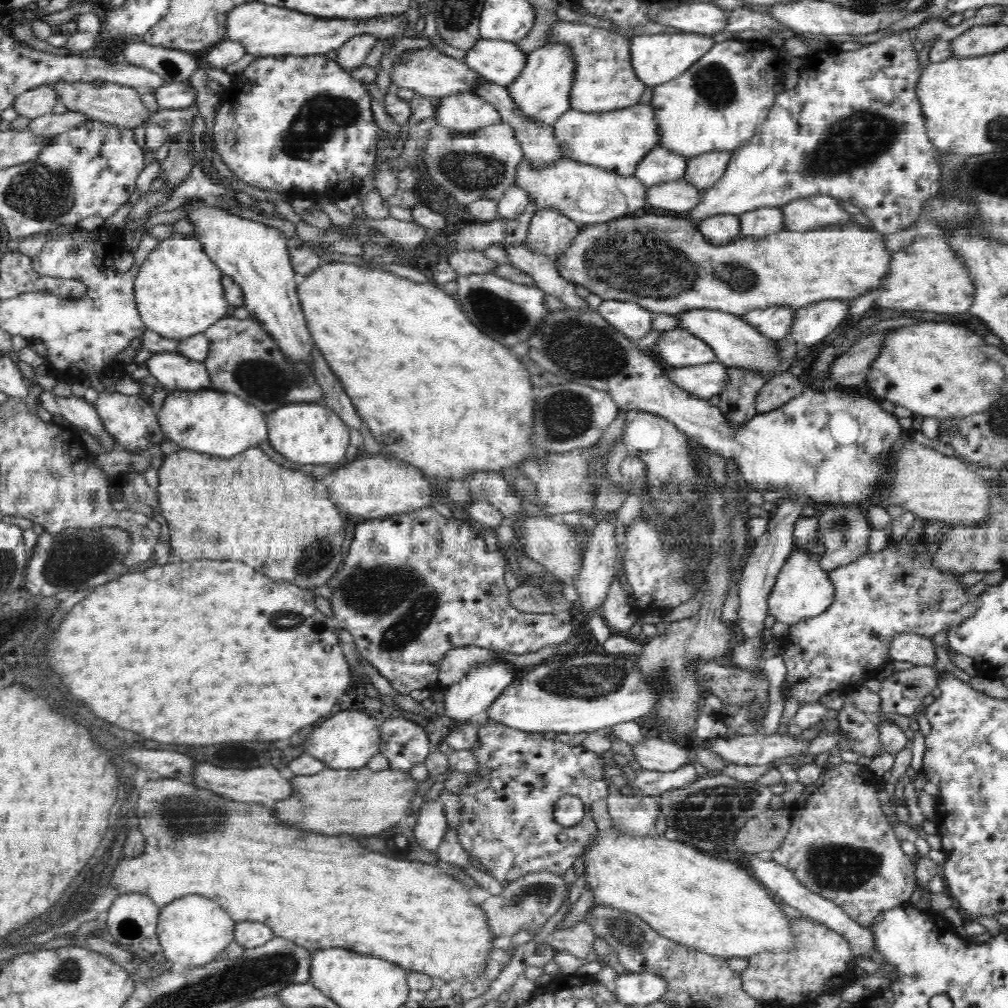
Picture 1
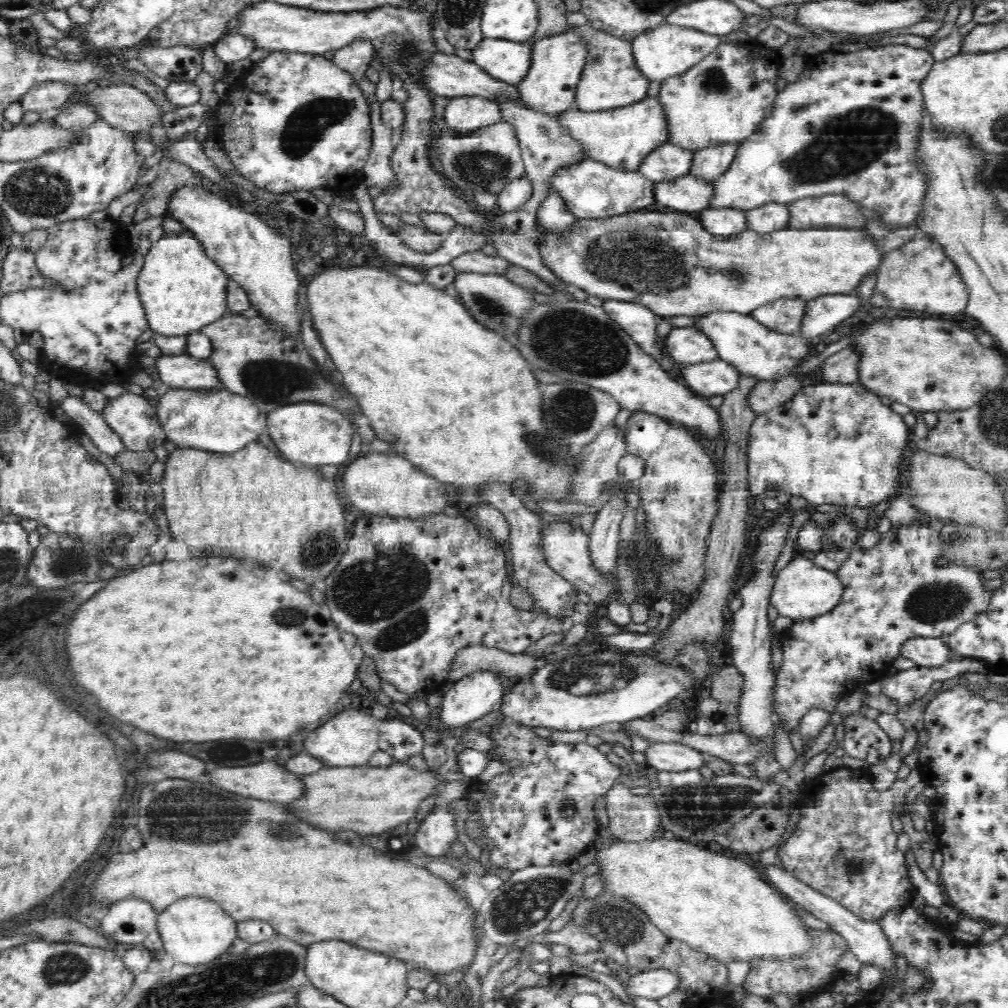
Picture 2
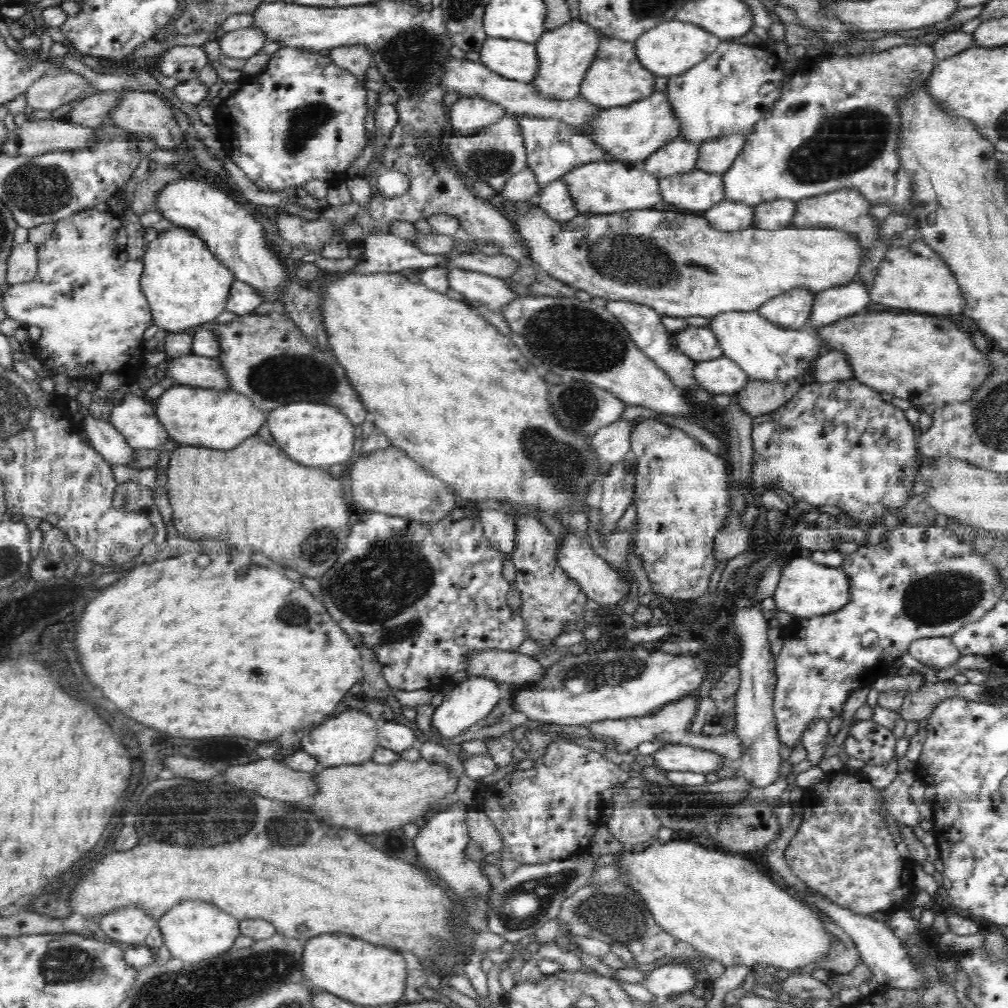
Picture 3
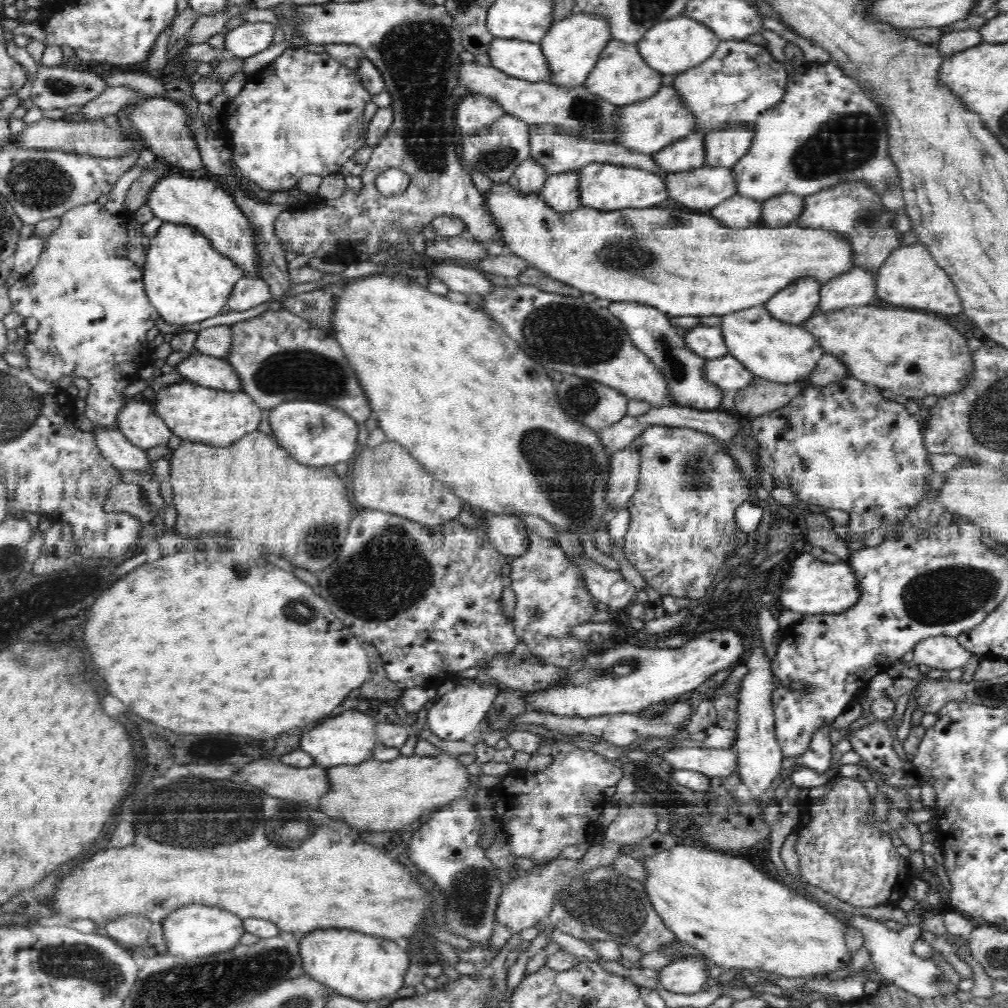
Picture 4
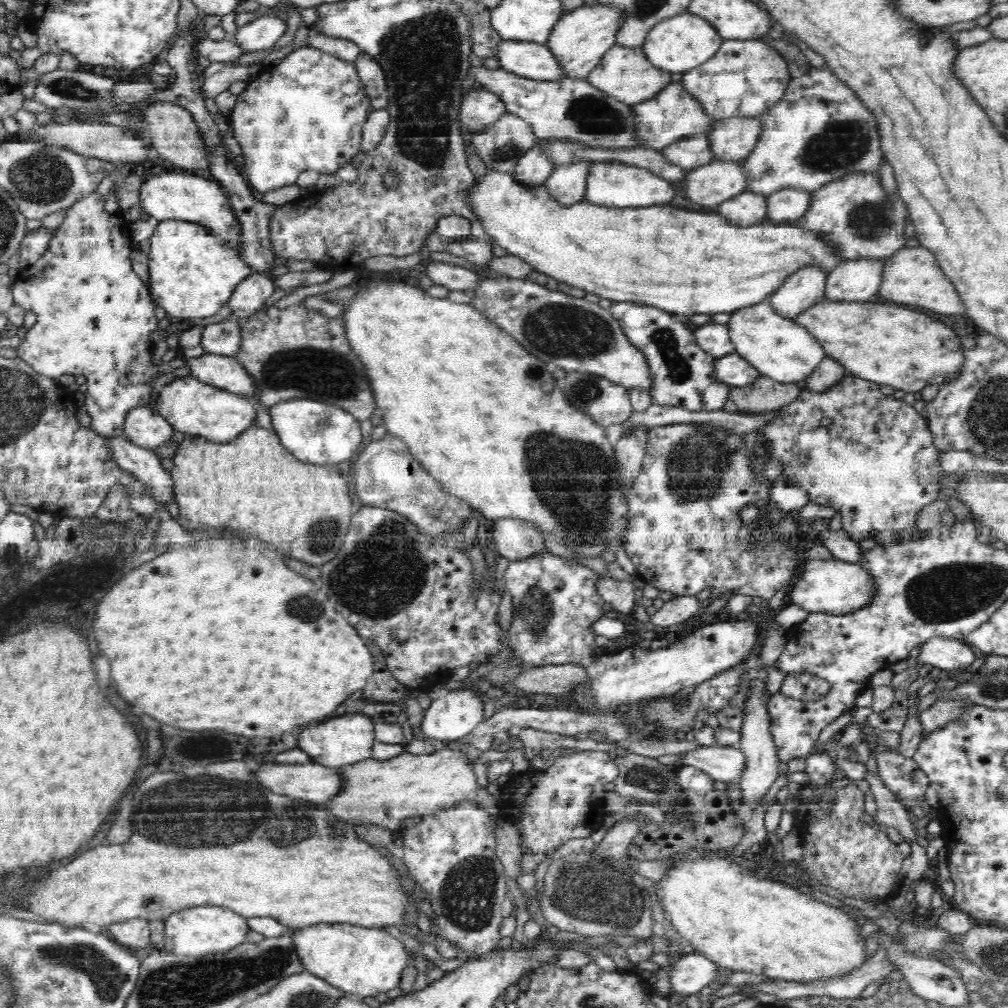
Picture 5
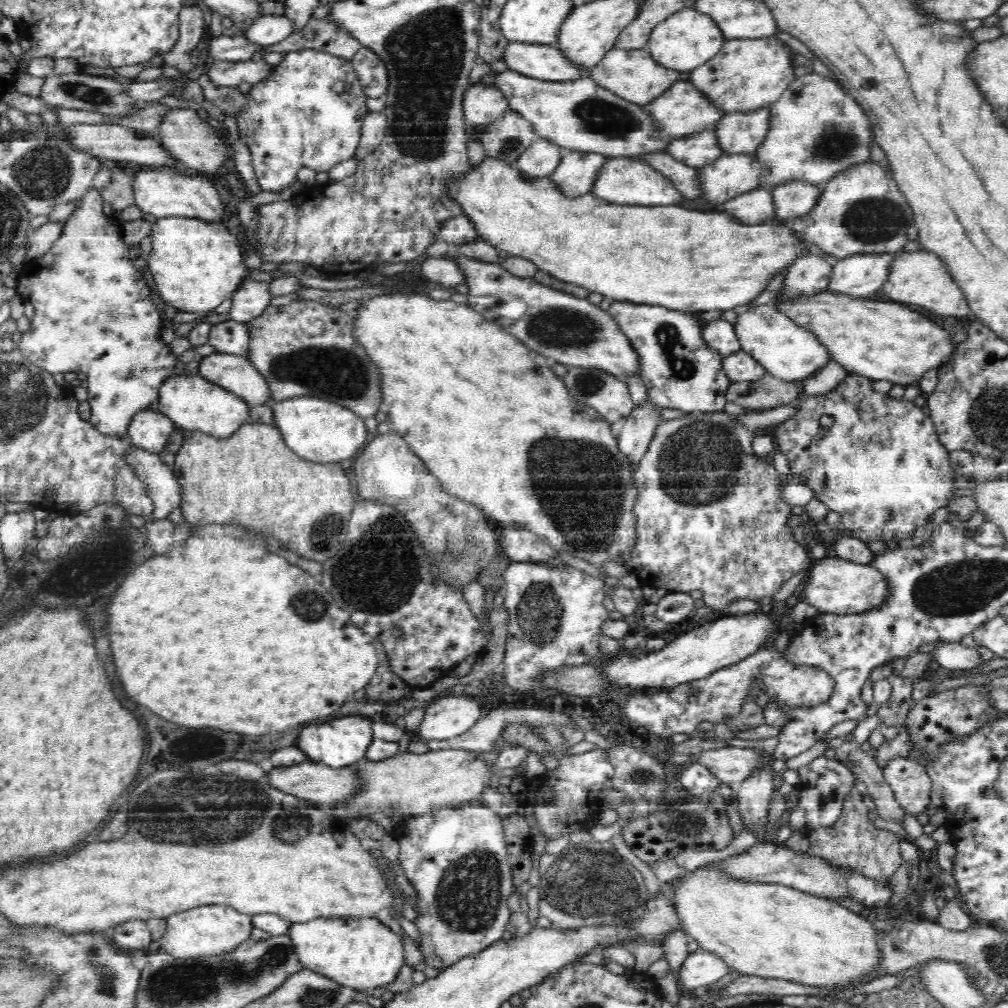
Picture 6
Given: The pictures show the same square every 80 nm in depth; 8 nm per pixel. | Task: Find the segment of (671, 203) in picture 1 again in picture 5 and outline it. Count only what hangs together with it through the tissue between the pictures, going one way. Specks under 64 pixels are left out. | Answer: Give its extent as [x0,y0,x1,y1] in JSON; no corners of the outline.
[685,159,748,207]

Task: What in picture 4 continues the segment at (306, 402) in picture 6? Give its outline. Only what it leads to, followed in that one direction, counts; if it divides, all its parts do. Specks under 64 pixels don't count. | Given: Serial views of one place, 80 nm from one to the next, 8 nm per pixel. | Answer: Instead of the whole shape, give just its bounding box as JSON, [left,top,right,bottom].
[270,399,359,468]

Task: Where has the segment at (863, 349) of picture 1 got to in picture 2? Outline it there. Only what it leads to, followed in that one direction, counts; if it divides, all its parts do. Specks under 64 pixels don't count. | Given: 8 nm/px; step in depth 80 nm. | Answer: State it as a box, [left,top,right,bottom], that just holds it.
[821,349,858,383]

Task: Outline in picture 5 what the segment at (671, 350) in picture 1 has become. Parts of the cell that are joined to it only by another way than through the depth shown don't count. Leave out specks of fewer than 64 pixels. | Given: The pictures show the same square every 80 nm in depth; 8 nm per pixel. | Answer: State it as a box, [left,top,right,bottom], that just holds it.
[696,321,736,357]

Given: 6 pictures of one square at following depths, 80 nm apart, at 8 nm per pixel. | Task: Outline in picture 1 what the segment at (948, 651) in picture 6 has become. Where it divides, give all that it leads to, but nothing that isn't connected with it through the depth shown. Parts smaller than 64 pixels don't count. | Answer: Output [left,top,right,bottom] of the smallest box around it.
[889,633,938,666]

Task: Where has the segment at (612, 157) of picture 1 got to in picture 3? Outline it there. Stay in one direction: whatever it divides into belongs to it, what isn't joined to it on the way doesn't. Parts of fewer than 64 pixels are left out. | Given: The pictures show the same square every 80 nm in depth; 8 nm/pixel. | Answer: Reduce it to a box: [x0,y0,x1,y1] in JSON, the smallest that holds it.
[591,89,683,160]

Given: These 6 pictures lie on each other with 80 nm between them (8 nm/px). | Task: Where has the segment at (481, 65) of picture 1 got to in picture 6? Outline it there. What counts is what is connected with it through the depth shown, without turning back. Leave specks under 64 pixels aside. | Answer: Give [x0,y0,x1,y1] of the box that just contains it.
[505,43,593,82]

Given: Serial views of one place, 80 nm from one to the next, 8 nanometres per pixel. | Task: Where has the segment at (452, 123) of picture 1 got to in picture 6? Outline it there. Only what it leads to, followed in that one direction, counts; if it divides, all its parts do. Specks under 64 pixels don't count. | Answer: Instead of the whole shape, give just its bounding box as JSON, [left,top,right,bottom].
[463,78,509,129]

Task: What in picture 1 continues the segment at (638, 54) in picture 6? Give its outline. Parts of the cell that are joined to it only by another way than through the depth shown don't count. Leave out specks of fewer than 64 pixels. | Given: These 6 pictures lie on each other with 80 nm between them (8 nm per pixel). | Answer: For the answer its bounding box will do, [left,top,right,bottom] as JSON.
[546,21,647,112]

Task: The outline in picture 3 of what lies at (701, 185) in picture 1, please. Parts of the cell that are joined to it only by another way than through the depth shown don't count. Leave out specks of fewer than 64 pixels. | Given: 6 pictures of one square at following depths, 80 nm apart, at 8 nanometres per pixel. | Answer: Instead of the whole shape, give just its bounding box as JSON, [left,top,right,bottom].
[697,132,748,172]

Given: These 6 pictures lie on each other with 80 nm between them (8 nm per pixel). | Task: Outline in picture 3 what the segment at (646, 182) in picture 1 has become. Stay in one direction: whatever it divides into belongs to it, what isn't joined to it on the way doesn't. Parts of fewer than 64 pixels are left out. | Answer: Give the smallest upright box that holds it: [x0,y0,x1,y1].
[643,136,700,178]

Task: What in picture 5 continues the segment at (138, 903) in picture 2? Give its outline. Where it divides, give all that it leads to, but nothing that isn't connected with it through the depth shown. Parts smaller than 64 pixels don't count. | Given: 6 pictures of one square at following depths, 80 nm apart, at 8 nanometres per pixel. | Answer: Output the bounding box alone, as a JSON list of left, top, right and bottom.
[109,918,151,950]

